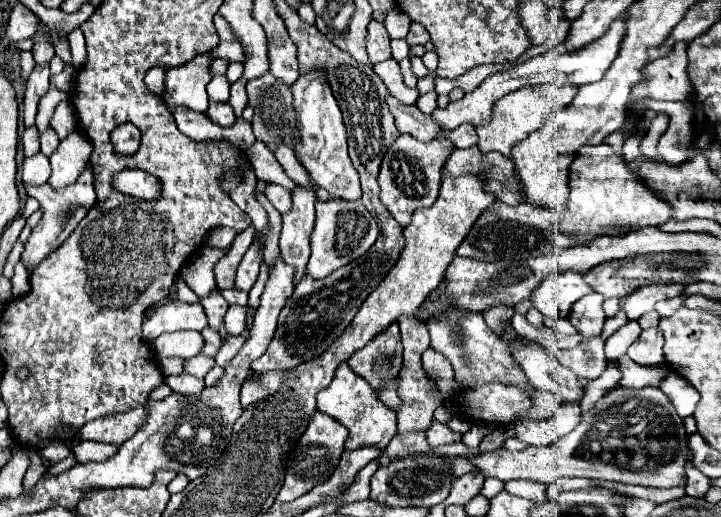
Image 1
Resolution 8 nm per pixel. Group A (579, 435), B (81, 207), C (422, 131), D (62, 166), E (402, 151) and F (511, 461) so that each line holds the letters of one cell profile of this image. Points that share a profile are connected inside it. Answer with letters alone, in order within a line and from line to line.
A F
B
C
D
E

